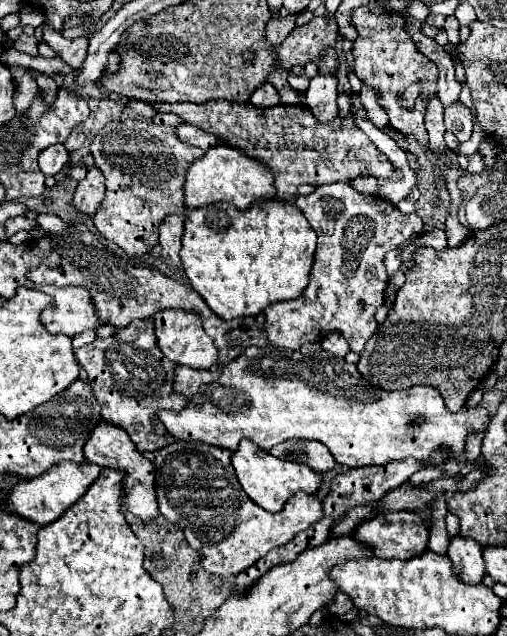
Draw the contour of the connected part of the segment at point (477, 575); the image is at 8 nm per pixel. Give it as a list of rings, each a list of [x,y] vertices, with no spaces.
[[[461,535],[453,537],[447,549],[447,555],[453,561],[453,573],[461,581],[469,585],[483,583],[483,575],[485,575],[483,551],[473,539],[463,539]]]

